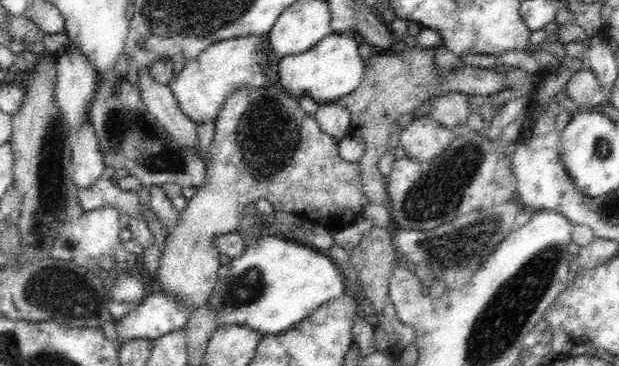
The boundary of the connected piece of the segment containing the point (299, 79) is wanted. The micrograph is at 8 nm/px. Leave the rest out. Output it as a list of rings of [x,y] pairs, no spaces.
[[[344,34],[330,35],[316,43],[315,47],[300,53],[288,55],[280,59],[276,78],[281,88],[294,98],[310,97],[317,104],[330,104],[340,97],[352,93],[364,77],[364,61],[360,56],[360,49],[356,39]]]

